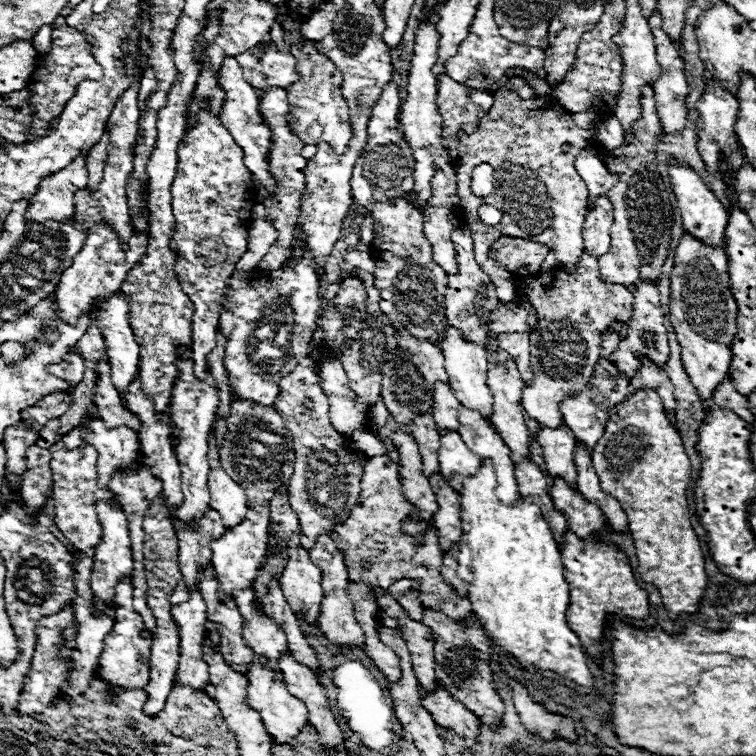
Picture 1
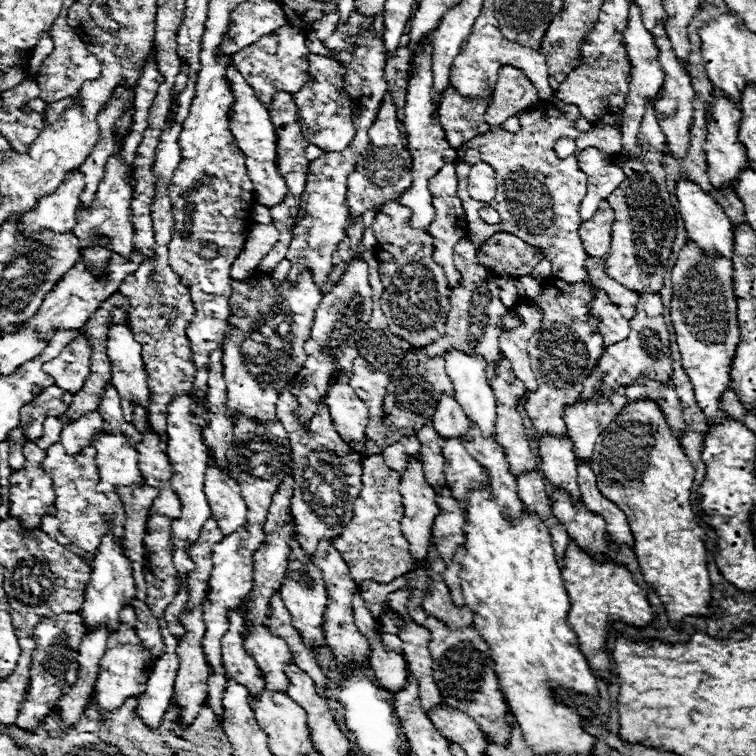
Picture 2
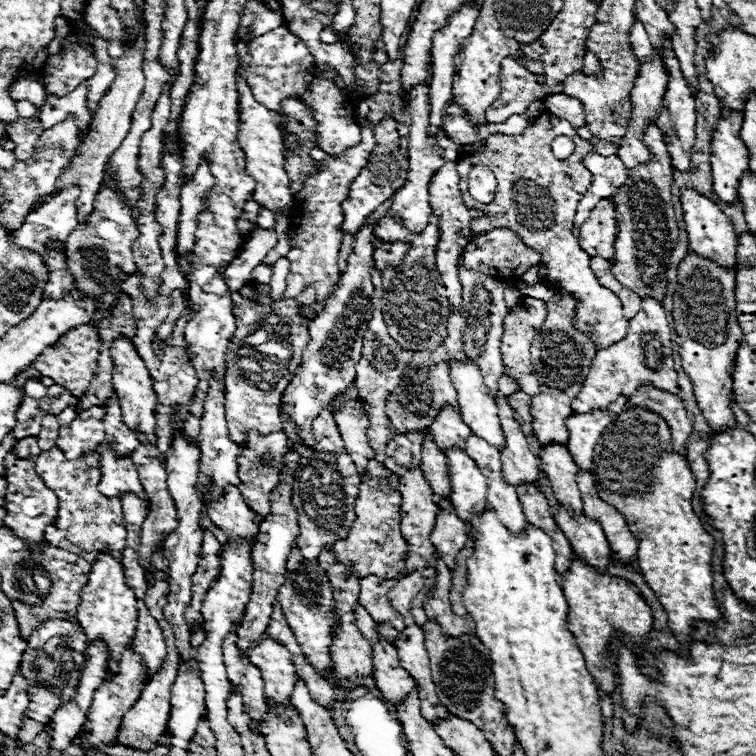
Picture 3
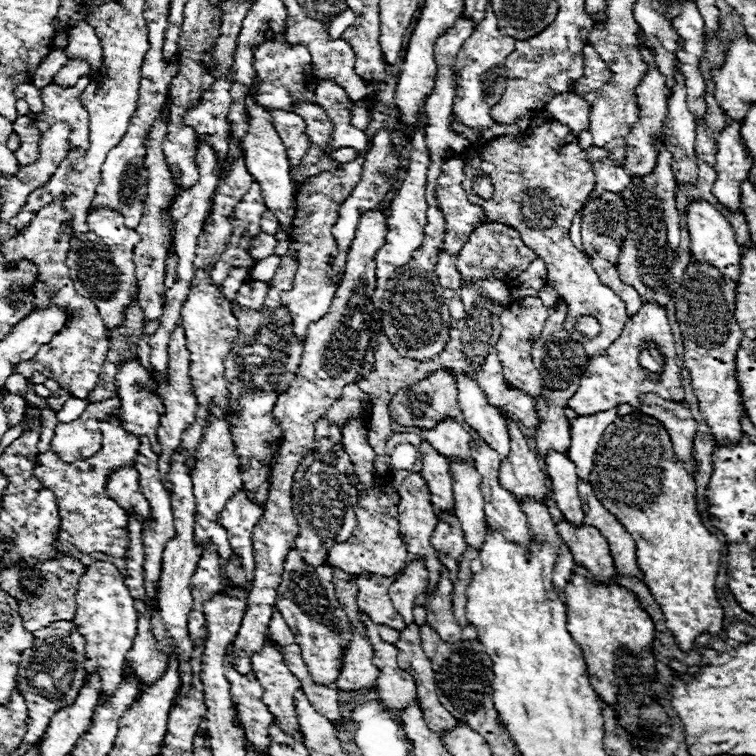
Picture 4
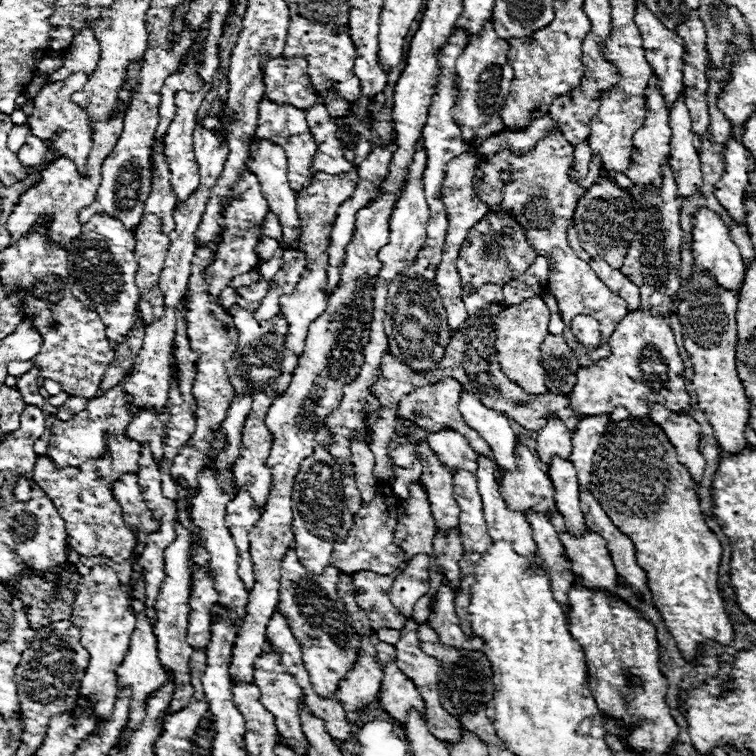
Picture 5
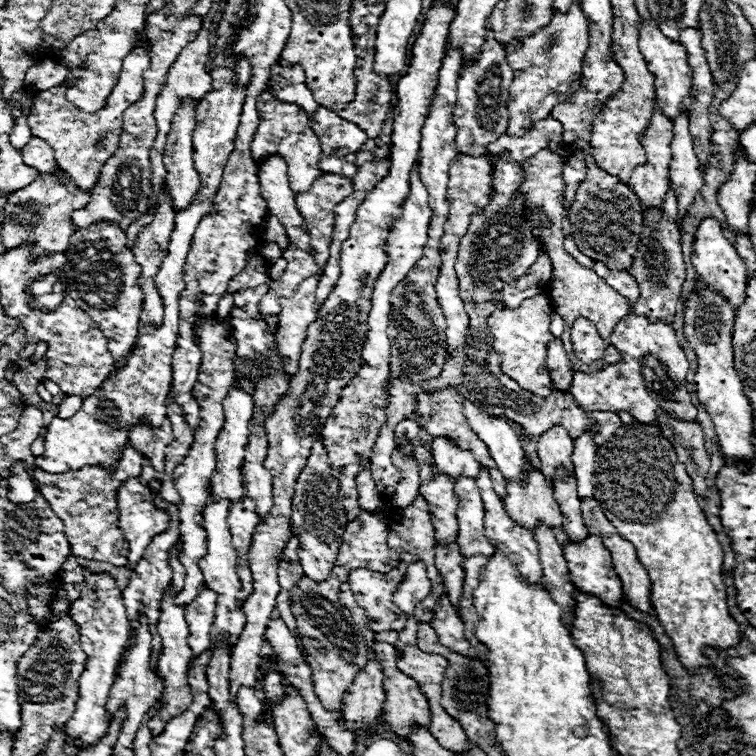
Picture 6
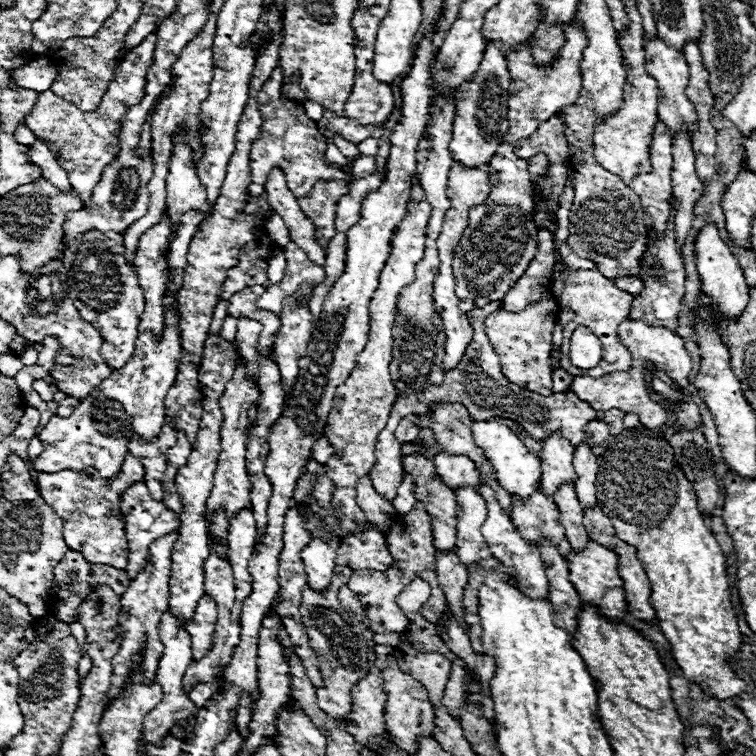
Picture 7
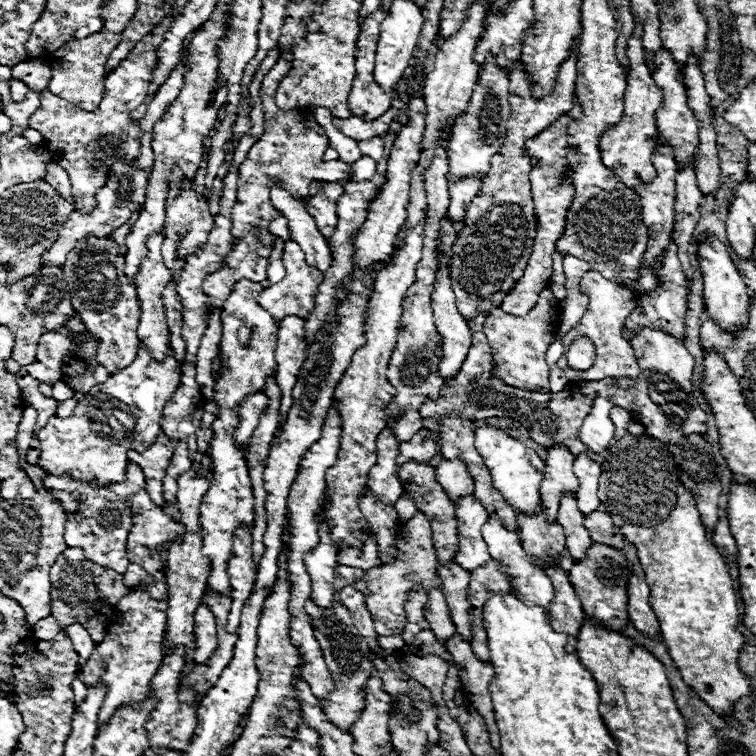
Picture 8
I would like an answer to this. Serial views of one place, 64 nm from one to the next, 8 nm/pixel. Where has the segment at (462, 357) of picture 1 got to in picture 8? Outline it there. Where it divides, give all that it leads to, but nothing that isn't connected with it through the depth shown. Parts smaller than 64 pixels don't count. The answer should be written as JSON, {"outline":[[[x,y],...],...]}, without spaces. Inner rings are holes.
{"outline":[[[492,424],[480,426],[474,432],[476,432],[476,448],[478,448],[480,456],[484,456],[484,464],[492,472],[496,490],[504,494],[504,498],[508,500],[508,504],[514,510],[532,514],[538,504],[538,490],[540,490],[540,482],[544,478],[544,462],[540,460],[540,456],[532,448],[526,448],[526,444],[508,436],[506,432],[502,432],[500,428],[496,428]]]}

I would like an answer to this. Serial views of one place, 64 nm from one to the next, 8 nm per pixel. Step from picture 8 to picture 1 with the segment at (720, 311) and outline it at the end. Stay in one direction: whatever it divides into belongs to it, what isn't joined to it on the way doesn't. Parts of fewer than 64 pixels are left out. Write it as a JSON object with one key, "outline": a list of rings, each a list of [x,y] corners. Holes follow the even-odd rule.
{"outline":[[[676,160],[668,162],[668,176],[676,194],[676,206],[680,208],[682,214],[682,224],[684,230],[690,232],[694,238],[702,240],[704,244],[712,244],[712,246],[720,246],[724,248],[724,230],[728,224],[728,212],[722,206],[722,202],[716,198],[716,194],[708,188],[708,184],[702,180],[700,174],[694,172],[694,168],[690,168],[688,164],[678,164]]]}

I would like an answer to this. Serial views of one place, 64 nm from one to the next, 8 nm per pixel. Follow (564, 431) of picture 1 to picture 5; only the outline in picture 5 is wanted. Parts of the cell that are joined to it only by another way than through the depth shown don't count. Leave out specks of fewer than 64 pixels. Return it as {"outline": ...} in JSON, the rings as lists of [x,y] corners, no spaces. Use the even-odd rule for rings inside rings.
{"outline":[[[554,456],[548,468],[548,476],[554,484],[554,500],[558,506],[558,512],[564,516],[566,530],[574,536],[580,536],[586,530],[584,514],[580,510],[578,500],[578,478],[576,468],[570,464],[570,460],[564,460],[560,456]]]}

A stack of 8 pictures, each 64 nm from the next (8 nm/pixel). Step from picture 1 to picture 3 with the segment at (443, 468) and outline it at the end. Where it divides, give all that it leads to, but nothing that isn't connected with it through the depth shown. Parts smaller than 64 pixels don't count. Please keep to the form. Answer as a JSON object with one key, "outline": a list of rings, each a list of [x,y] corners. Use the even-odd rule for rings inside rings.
{"outline":[[[458,446],[444,452],[448,456],[448,476],[452,484],[450,500],[458,512],[458,516],[464,520],[464,524],[470,524],[470,518],[484,510],[486,506],[486,476],[480,472],[476,462],[466,456],[464,450]]]}

